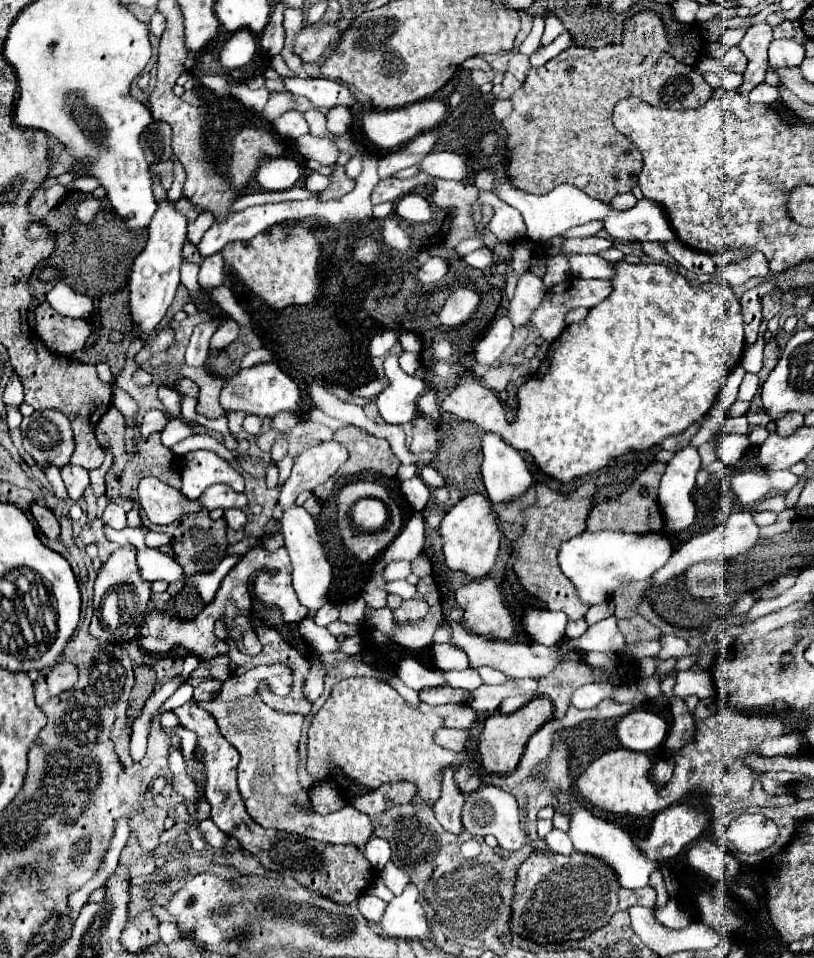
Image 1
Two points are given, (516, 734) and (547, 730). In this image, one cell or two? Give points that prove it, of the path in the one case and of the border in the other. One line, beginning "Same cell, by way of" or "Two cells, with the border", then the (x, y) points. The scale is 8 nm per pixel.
Two cells, with the border (480, 769), (488, 775), (504, 776), (513, 773), (518, 768), (520, 759), (525, 754), (528, 741), (532, 738), (532, 735), (553, 718)

